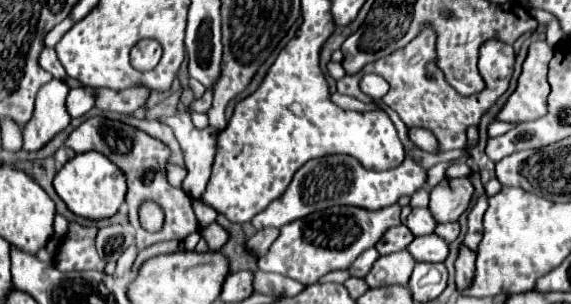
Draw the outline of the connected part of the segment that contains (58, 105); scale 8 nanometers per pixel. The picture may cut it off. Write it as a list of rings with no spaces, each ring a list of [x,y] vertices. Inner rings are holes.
[[[53,78],[37,92],[33,118],[23,128],[23,150],[29,150],[29,152],[39,150],[57,132],[69,126],[71,116],[65,106],[65,98],[69,90],[71,88],[65,80]]]

